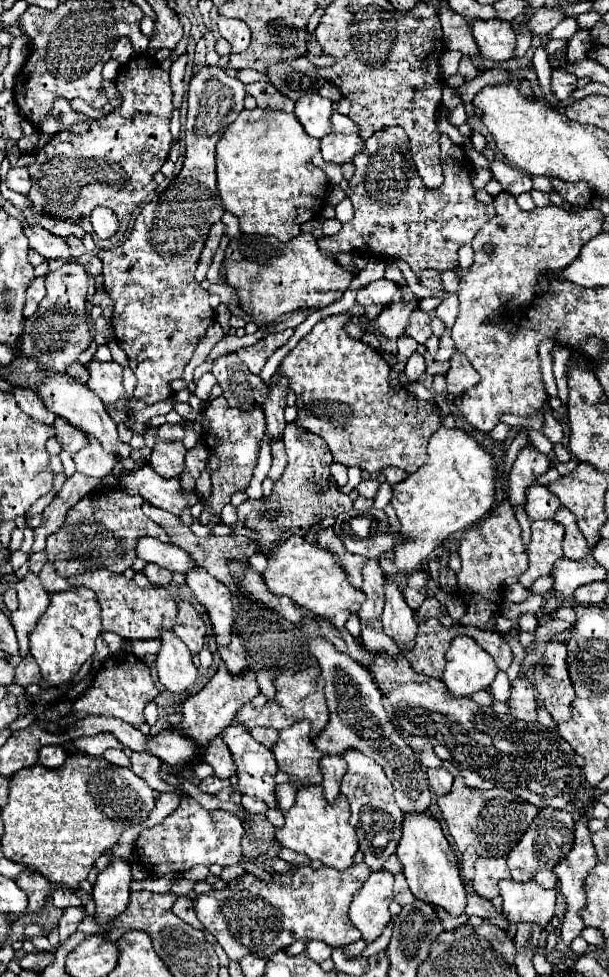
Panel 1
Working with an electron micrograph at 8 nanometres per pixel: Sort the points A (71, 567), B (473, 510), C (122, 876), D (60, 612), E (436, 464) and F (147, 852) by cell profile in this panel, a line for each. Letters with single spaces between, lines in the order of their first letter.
A
B E
C
D
F

